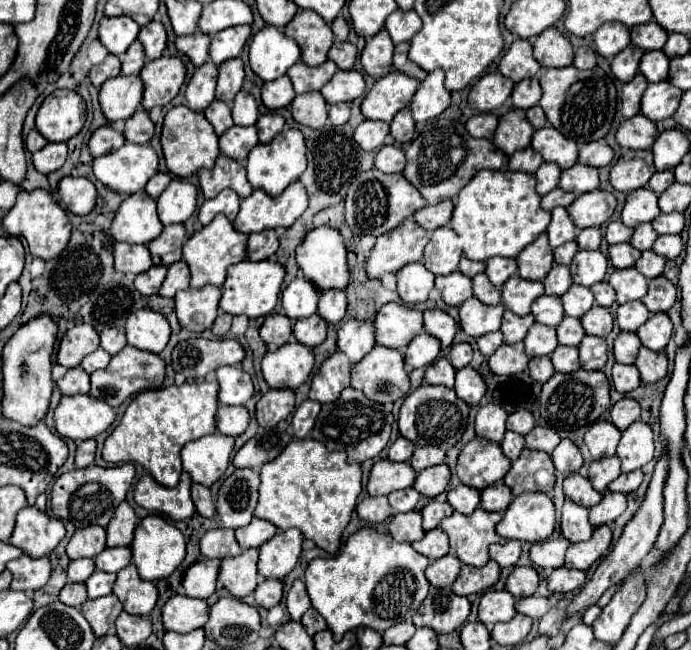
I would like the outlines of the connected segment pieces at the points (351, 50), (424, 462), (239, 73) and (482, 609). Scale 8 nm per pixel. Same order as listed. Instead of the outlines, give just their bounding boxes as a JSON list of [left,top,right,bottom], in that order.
[[329,41,357,69],[409,445,445,473],[215,59,243,105],[479,591,515,625]]

